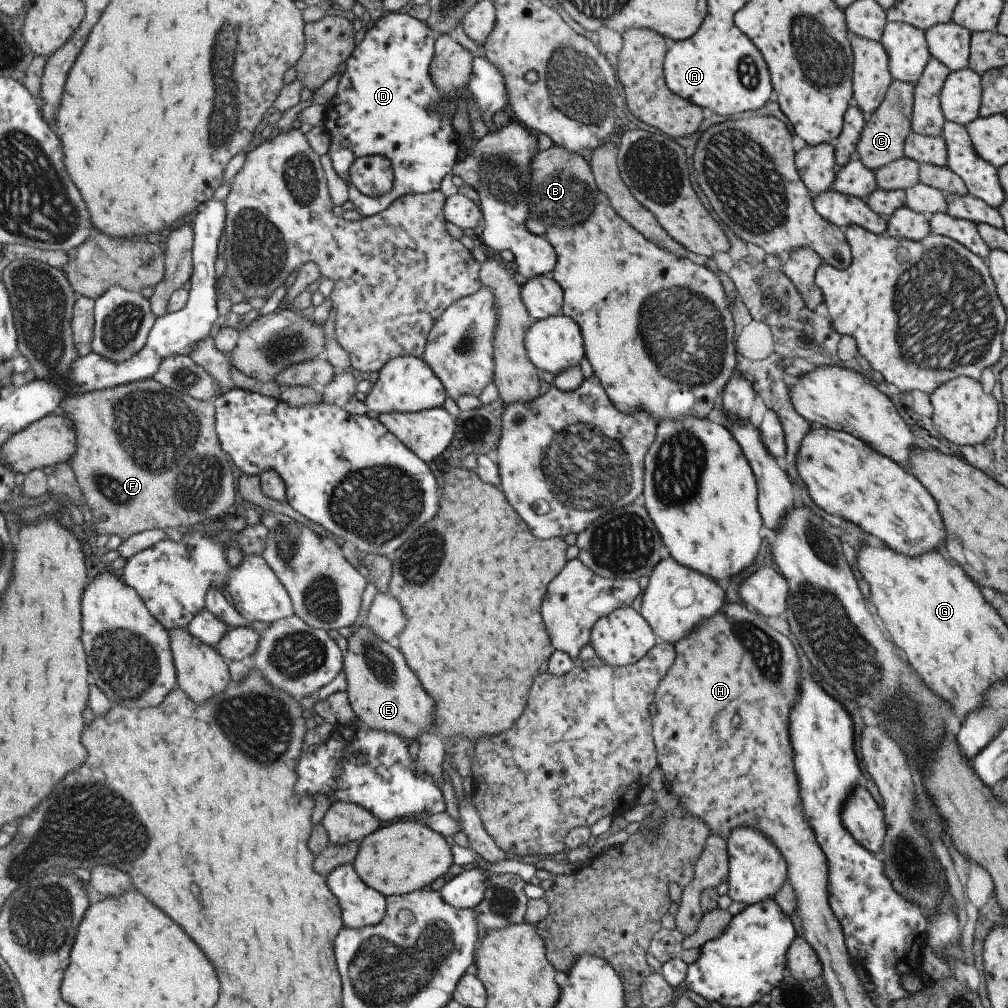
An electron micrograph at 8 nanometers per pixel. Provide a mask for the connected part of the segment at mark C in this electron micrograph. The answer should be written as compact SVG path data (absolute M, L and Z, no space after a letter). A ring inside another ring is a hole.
M892 79L885 91L883 100L864 122L855 145L855 156L870 171L889 164L902 157L905 137L911 132L910 114L912 113L913 83Z

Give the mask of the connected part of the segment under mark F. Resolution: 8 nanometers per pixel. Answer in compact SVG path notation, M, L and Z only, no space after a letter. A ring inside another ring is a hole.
M143 378L143 380L133 380L129 384L119 384L115 388L104 391L71 395L62 402L59 411L65 413L76 424L78 452L70 460L70 465L74 468L80 489L93 514L93 521L99 522L99 526L95 525L96 529L99 528L101 536L117 535L125 540L143 530L152 528L161 528L162 530L179 528L179 526L189 528L188 526L197 524L197 521L207 520L207 518L217 519L221 514L233 511L241 504L237 483L239 473L230 454L222 447L222 442L219 440L216 431L216 408L213 401L203 401L187 393L167 388L154 378Z

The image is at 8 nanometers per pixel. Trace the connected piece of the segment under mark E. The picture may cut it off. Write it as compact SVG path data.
M363 626L346 640L348 646L343 651L342 662L347 683L345 692L358 722L368 729L405 739L408 744L423 733L433 732L435 702L425 694L399 650L381 642Z

